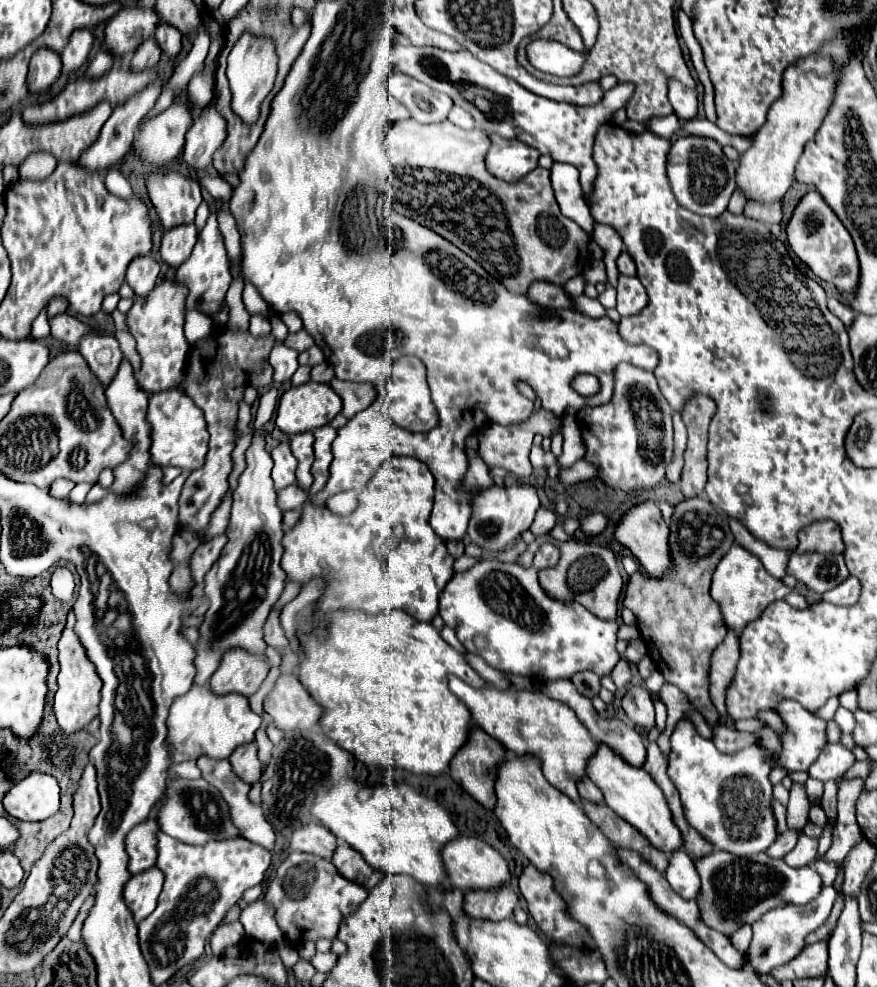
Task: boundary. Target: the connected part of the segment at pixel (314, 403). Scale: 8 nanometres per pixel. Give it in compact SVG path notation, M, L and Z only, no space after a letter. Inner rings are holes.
M306 382L286 390L278 404L276 424L284 434L298 434L330 424L342 410L340 396L330 384Z

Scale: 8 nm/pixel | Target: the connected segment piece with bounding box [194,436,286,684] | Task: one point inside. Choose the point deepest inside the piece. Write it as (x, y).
(247, 580)

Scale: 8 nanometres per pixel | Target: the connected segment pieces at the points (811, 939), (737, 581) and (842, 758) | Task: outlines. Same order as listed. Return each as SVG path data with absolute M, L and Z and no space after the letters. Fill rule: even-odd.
M840 894L840 896L836 898L834 908L832 908L828 920L826 920L826 922L824 922L824 924L814 932L814 934L808 936L808 944L816 944L816 942L820 942L820 940L828 940L828 936L830 936L832 930L836 928L836 922L838 922L838 916L840 916L842 908L844 908L844 894Z
M732 544L732 550L728 550L728 554L714 570L710 594L720 602L720 608L724 610L726 626L734 628L740 634L746 622L758 618L770 602L782 600L786 594L790 594L790 588L786 588L778 578L770 576L764 564L752 552L744 550L740 544Z
M826 744L816 762L810 766L808 774L820 780L830 780L830 778L836 780L852 764L854 764L854 754L848 748L844 748L842 744Z

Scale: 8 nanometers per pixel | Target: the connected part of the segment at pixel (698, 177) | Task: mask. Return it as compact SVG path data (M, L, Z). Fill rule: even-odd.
M680 136L668 154L668 178L676 200L690 212L720 216L736 188L736 166L728 160L716 140L704 136Z

